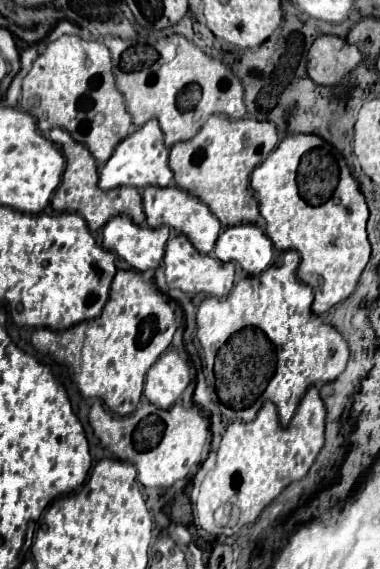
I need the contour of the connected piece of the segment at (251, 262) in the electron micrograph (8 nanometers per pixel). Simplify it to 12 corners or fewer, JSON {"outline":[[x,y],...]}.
{"outline":[[260,225],[224,229],[214,255],[256,275],[274,247]]}

